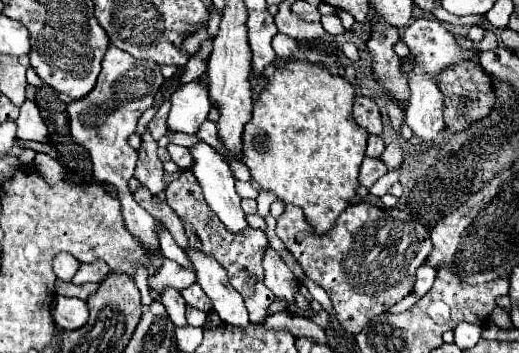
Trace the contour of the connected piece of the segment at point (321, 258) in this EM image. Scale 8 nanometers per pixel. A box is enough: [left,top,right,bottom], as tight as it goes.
[276,203,432,333]

